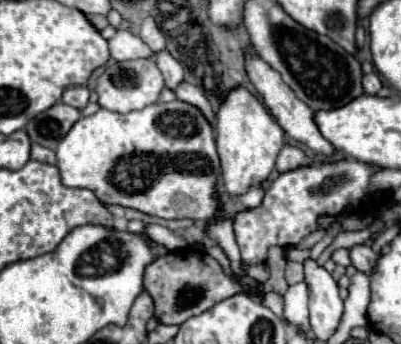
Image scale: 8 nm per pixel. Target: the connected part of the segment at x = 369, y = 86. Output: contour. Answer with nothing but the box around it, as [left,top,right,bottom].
[362,72,382,94]

